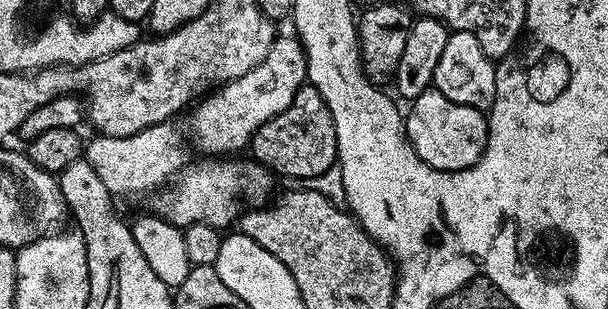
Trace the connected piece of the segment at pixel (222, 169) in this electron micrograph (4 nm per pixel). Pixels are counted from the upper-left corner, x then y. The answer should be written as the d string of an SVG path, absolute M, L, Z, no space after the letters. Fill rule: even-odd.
M212 161L209 167L200 167L197 171L192 168L192 165L185 166L178 175L180 184L173 191L164 189L155 196L155 198L157 197L156 207L154 207L155 214L163 215L175 227L181 229L195 223L205 223L211 227L228 229L227 227L231 223L233 226L239 220L246 205L249 208L265 206L273 194L273 172L255 161L226 162L230 161Z

